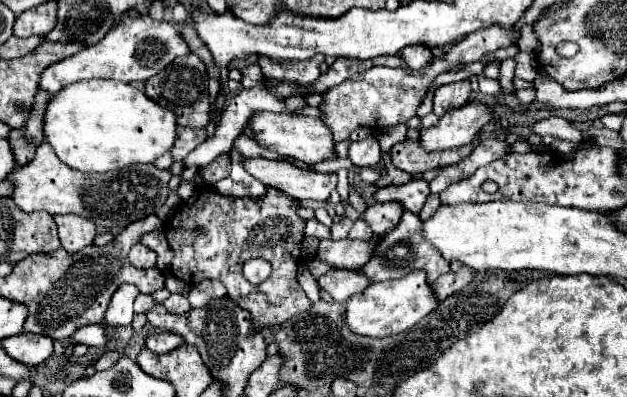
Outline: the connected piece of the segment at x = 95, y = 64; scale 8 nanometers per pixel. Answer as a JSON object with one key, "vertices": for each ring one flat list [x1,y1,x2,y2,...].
{"vertices":[[124,17,116,27,112,27,102,41,92,47,82,49,76,55,70,55,56,65,50,65,40,75,40,89,50,95,58,93,62,87,82,81,82,79,116,79,122,83,146,81,164,69,178,55,186,55,188,47,178,35,178,27,168,21,152,21,150,17,130,19]]}

